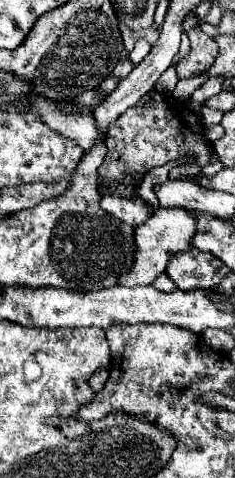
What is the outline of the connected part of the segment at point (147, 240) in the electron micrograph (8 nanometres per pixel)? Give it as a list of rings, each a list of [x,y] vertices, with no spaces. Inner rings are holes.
[[[158,207],[152,217],[138,225],[134,231],[134,239],[136,239],[136,259],[134,259],[134,267],[128,275],[122,275],[122,279],[118,281],[118,285],[124,287],[140,287],[140,285],[150,285],[164,269],[166,263],[178,253],[178,251],[190,251],[192,243],[190,237],[194,237],[194,213],[182,209],[182,207],[170,207],[170,209],[162,209]]]

